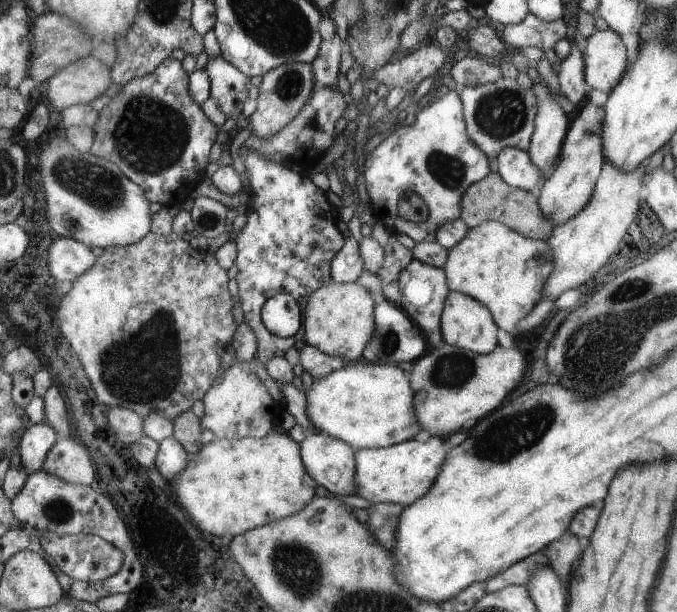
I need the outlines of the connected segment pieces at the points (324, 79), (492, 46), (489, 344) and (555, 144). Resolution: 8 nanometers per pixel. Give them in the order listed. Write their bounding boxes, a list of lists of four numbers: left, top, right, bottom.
[[311,34,341,88],[468,21,506,59],[441,291,498,354],[528,83,571,176]]

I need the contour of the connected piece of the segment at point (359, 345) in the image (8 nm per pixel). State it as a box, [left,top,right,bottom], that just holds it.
[304,282,376,364]

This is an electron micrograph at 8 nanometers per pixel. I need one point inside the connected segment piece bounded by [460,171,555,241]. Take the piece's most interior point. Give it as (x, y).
(492, 199)

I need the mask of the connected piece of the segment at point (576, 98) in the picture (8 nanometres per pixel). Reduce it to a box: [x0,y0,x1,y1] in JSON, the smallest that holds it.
[558,40,588,104]

